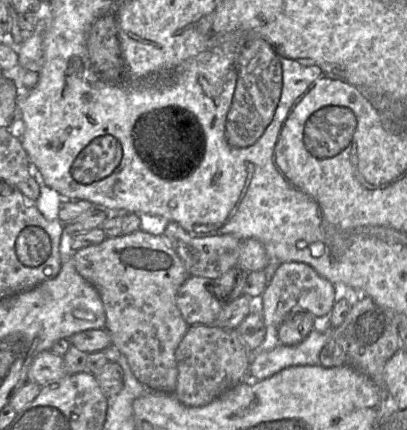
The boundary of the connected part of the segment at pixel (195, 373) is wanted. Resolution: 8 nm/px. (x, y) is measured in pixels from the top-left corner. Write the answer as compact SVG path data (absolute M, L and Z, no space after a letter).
M192 325L178 345L175 358L178 369L173 395L184 405L200 407L209 404L227 390L246 380L250 351L239 340L235 329Z

